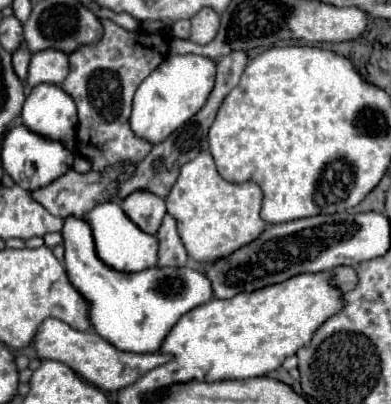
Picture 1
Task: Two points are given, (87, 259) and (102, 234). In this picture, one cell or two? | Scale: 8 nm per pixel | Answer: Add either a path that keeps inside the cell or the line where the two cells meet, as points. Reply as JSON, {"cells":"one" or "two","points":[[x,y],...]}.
{"cells":"two","points":[[82,219],[85,219],[85,222],[91,227],[95,250],[103,264],[113,268],[113,270],[117,270],[117,272],[135,273],[145,270]]}

